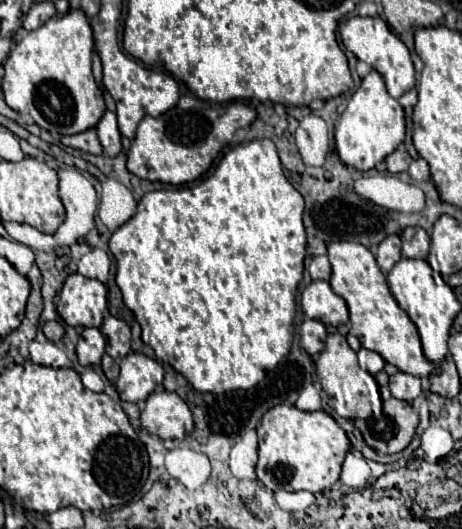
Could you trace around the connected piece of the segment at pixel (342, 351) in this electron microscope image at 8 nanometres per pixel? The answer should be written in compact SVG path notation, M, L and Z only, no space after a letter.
M339 333L327 337L327 347L315 361L315 371L317 379L321 381L323 391L329 397L329 405L337 411L337 415L341 415L345 419L381 417L382 399L392 397L389 379L387 379L387 387L381 387L375 375L359 369L355 351L349 347L347 339Z

